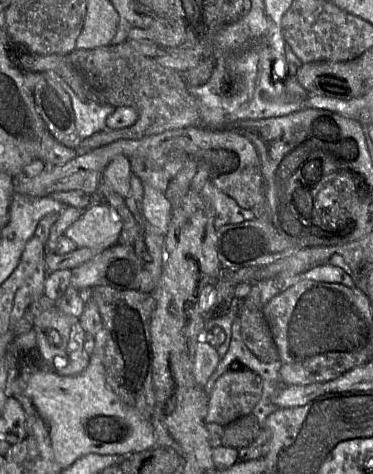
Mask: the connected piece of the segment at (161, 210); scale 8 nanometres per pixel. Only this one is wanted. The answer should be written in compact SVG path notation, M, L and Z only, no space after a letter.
M147 183L144 184L142 210L145 218L153 229L165 236L171 218L171 204L165 193L162 193Z

